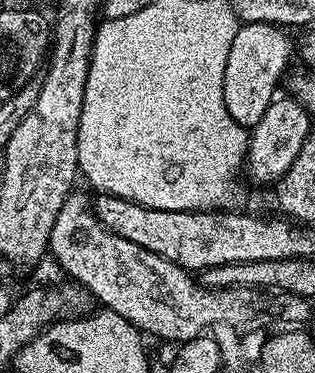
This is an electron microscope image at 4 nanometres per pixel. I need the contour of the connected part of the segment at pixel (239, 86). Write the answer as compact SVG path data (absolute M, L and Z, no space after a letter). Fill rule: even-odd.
M244 23L237 28L234 35L234 43L230 43L230 59L226 59L226 71L224 72L224 102L230 111L230 115L237 123L245 127L256 125L270 107L270 103L277 96L278 86L282 78L289 72L288 60L294 57L294 45L288 42L288 37L283 28L262 23Z

